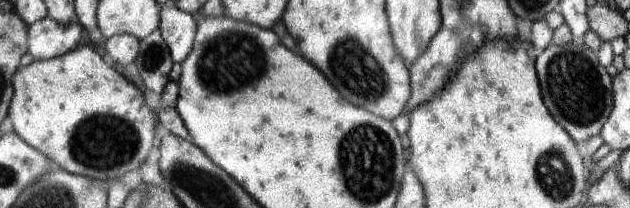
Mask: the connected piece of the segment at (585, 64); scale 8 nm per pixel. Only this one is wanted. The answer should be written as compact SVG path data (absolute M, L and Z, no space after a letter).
M585 44L552 45L547 49L534 49L535 71L540 80L545 105L553 119L576 142L585 142L600 135L614 105L612 77L601 66L594 51Z

